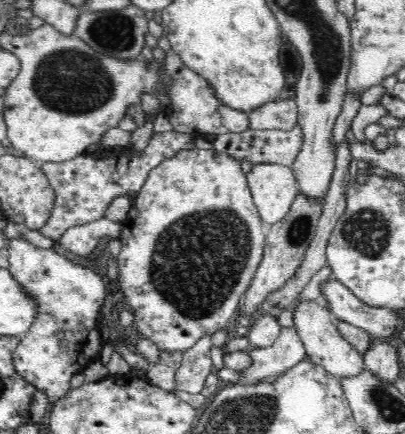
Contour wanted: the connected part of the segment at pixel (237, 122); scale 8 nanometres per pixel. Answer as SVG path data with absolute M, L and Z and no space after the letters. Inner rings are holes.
M175 52L166 56L166 70L172 76L173 83L169 86L172 106L165 113L170 118L173 130L189 135L207 136L208 134L241 133L251 128L248 114L225 106L216 98L215 91L207 79L201 78L187 68Z

